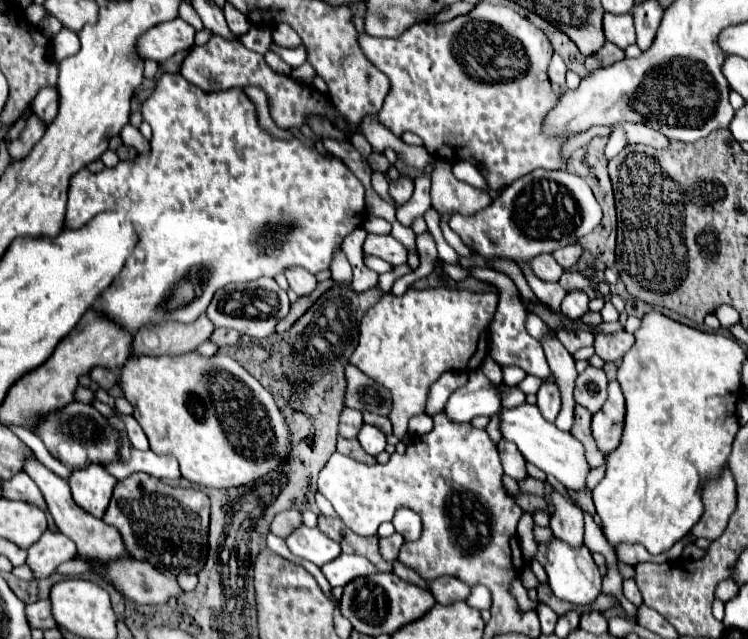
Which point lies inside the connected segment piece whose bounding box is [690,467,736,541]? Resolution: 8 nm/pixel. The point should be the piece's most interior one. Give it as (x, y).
(719, 496)

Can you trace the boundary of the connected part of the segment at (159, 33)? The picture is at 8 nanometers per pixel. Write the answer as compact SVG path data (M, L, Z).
M182 19L166 21L148 29L140 37L138 51L144 59L152 59L160 63L170 59L176 51L190 49L194 45L194 33L196 33L194 27Z

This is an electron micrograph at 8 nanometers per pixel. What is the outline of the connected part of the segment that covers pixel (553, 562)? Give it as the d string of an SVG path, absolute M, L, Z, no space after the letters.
M552 539L548 545L538 545L536 561L540 561L548 573L548 585L552 593L568 603L574 605L592 605L594 599L602 593L602 575L588 551L586 545L574 549L570 545L564 545L562 539Z

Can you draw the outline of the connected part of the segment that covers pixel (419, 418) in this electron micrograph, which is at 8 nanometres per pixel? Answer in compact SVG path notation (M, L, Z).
M426 413L412 417L410 423L408 423L408 433L410 435L424 435L430 429L432 429L432 417L428 417Z

